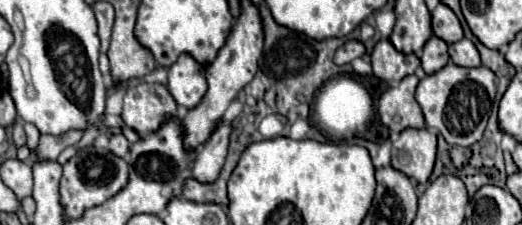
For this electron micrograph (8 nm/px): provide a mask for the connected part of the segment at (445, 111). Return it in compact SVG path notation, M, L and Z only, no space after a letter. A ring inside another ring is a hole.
M449 62L437 74L431 74L419 82L415 99L423 110L429 128L437 128L449 144L471 146L481 140L491 114L495 100L495 74L485 66L461 68Z

